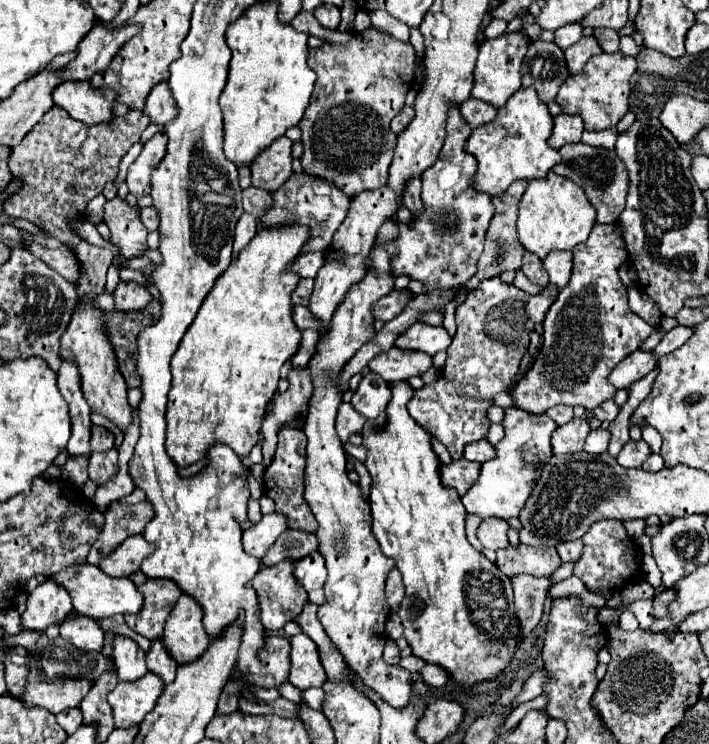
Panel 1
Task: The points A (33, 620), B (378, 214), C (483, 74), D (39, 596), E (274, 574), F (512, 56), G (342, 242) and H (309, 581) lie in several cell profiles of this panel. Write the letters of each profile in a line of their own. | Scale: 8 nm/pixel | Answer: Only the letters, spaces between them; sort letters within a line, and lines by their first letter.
A D
B G
C F
E
H

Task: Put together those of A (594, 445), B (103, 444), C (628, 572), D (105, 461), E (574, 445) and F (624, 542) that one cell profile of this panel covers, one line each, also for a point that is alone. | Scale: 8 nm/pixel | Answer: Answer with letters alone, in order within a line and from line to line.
A
B
C F
D
E

